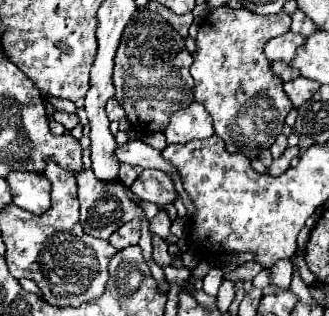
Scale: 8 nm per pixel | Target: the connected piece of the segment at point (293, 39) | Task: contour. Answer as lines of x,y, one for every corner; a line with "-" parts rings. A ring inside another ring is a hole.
286,32
278,38
272,38
266,48
264,48
264,54
268,60
286,60
290,62
294,56
296,56
296,50
300,46
306,44
306,38
300,36
300,34
294,34
294,32

